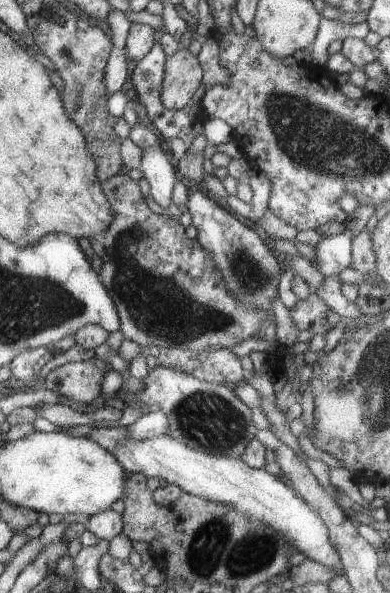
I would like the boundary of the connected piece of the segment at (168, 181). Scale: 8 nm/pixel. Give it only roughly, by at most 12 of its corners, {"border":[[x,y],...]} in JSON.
{"border":[[165,146],[144,147],[139,170],[152,198],[172,204],[178,179]]}

